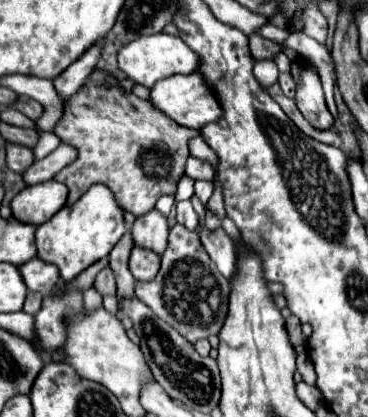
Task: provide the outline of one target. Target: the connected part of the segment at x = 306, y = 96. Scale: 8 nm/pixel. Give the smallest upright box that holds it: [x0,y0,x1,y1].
[291,64,335,130]

